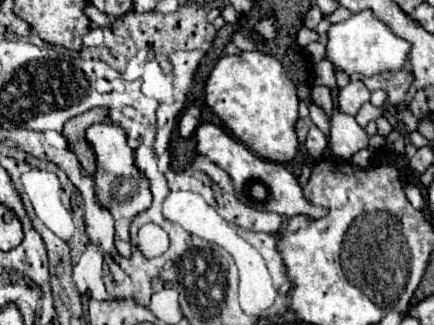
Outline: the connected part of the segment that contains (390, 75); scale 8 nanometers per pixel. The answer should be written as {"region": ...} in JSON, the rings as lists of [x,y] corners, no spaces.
{"region":[[[402,68],[400,72],[384,72],[384,74],[376,74],[376,76],[370,76],[370,78],[362,78],[358,74],[352,74],[350,80],[364,80],[366,86],[370,90],[386,90],[388,92],[388,102],[390,104],[398,104],[404,100],[406,92],[410,90],[412,82],[414,82],[414,76],[408,72],[408,68]]]}

